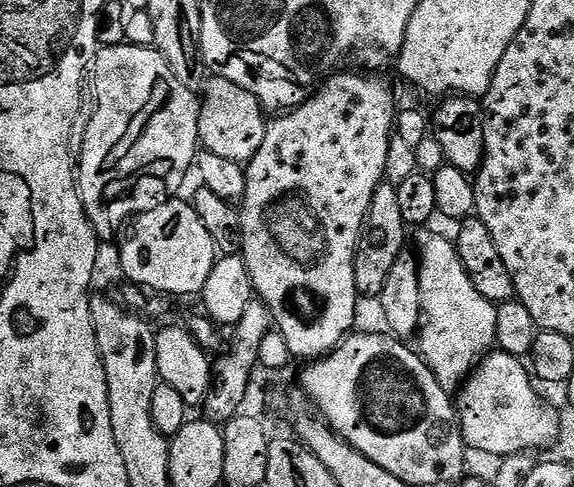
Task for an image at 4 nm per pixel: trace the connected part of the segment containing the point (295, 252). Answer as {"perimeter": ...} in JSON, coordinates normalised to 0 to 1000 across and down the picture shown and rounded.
{"perimeter":[[[599,144],[585,146],[582,152],[570,158],[568,164],[561,166],[551,179],[549,187],[542,191],[533,209],[521,216],[517,222],[509,222],[505,226],[495,228],[481,246],[474,244],[465,257],[465,273],[462,275],[462,292],[455,292],[455,308],[448,308],[448,316],[443,324],[434,331],[429,339],[430,347],[430,374],[427,382],[427,407],[423,417],[416,427],[416,437],[420,439],[420,480],[423,483],[423,515],[420,520],[427,546],[434,554],[434,571],[437,573],[437,587],[443,606],[449,614],[458,618],[460,628],[467,632],[472,641],[472,655],[476,659],[477,671],[486,680],[497,694],[497,710],[503,710],[509,733],[516,741],[528,739],[526,743],[547,743],[573,725],[582,723],[606,690],[613,688],[618,649],[618,622],[622,618],[622,602],[618,595],[618,509],[625,503],[625,487],[632,480],[632,470],[639,458],[639,441],[643,439],[643,423],[650,415],[650,402],[653,394],[660,388],[660,380],[669,376],[671,363],[667,361],[674,353],[674,326],[681,320],[681,287],[685,296],[685,273],[692,263],[692,220],[688,222],[688,197],[681,191],[681,181],[666,164],[660,156],[638,156],[632,148],[598,148]]]}

